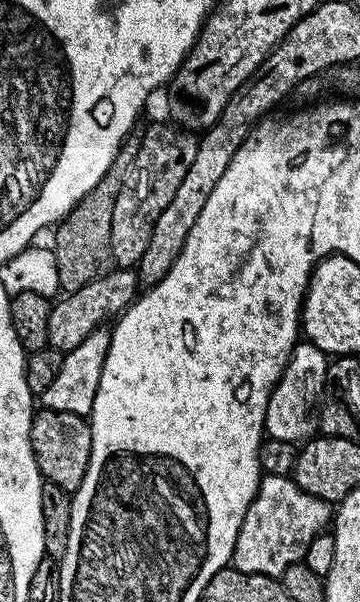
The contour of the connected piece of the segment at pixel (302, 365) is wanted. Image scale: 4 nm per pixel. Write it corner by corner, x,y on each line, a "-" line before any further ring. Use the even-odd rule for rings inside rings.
298,341
295,344
281,374
281,380
277,382
267,401
265,434
268,438
300,444
314,434
315,416
319,411
321,392
325,389
325,374
330,362
330,356
313,343

